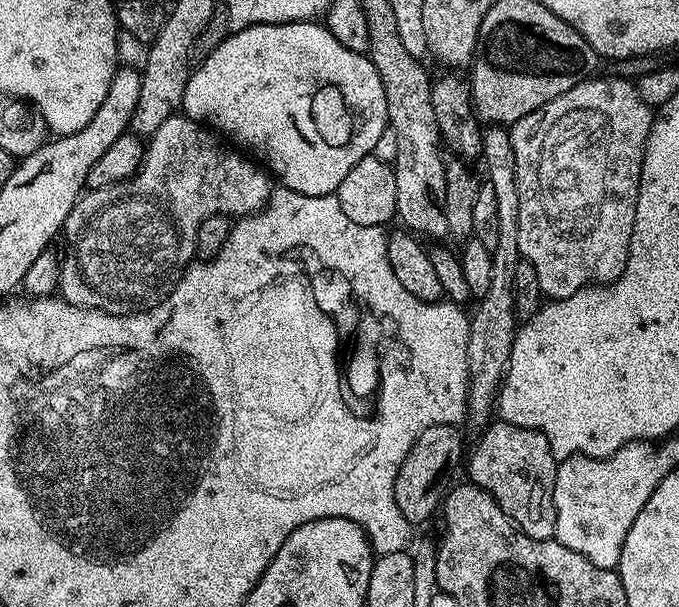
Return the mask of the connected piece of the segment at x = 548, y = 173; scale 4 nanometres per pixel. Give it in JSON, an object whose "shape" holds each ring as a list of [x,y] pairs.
{"shape":[[[599,76],[581,79],[566,94],[558,94],[510,128],[518,186],[518,250],[534,266],[538,286],[548,300],[565,300],[583,288],[611,284],[622,274],[630,254],[640,171],[654,108],[642,102],[631,79]]]}

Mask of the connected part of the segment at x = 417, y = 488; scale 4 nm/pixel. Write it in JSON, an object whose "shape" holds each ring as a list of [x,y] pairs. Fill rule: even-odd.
{"shape":[[[454,424],[430,426],[418,434],[414,446],[410,446],[410,454],[402,462],[398,470],[398,478],[394,482],[394,498],[398,510],[413,526],[424,524],[432,516],[432,511],[441,507],[442,501],[453,479],[452,471],[461,467],[462,457],[466,452],[464,440],[460,437],[461,429]]]}

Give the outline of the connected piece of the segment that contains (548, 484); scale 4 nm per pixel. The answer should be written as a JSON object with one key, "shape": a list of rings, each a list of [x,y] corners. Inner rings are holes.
{"shape":[[[492,422],[479,436],[480,441],[473,448],[471,445],[466,456],[467,479],[494,497],[505,514],[530,538],[553,539],[556,534],[554,478],[558,461],[550,450],[546,434],[522,426]]]}

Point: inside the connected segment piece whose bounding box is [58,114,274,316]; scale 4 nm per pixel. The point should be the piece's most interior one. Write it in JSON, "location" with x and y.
{"location":[124,245]}

